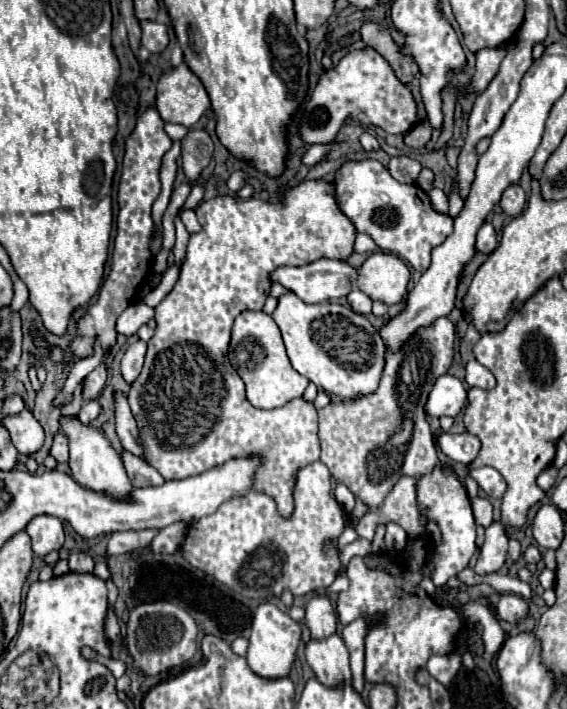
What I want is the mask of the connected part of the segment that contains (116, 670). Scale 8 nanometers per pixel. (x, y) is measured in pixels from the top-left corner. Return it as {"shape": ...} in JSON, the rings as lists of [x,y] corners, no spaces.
{"shape":[[[95,654],[94,659],[104,664],[112,672],[115,678],[121,677],[126,672],[125,663],[120,660],[105,658],[99,654]]]}

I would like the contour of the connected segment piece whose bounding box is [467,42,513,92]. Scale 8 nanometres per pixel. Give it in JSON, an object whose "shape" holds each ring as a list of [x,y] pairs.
{"shape":[[[505,42],[501,46],[495,46],[495,48],[481,48],[475,52],[475,58],[477,58],[477,66],[475,66],[475,76],[471,80],[471,84],[467,86],[481,92],[487,88],[487,84],[491,82],[491,78],[497,74],[499,70],[499,62],[505,58],[507,50],[511,48],[513,44],[511,42]]]}

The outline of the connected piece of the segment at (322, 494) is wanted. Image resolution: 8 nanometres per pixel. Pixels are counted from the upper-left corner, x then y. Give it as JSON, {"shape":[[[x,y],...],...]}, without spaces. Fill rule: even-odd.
{"shape":[[[311,462],[295,472],[293,502],[295,502],[293,514],[289,518],[283,518],[279,516],[275,500],[263,492],[249,492],[247,496],[233,498],[233,502],[221,504],[215,514],[203,516],[189,526],[187,538],[181,546],[181,556],[191,566],[213,576],[215,580],[229,586],[237,594],[261,602],[279,598],[285,590],[289,590],[293,596],[303,596],[307,592],[327,588],[341,568],[335,544],[341,532],[345,530],[345,520],[343,508],[331,494],[331,476],[325,464]]]}

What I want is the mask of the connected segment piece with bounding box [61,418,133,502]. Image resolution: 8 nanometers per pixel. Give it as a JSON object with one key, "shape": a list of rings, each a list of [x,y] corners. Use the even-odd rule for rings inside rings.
{"shape":[[[61,418],[61,430],[67,434],[69,438],[69,450],[71,450],[71,458],[69,458],[69,466],[71,466],[71,476],[75,482],[79,482],[81,486],[93,490],[93,492],[101,492],[111,500],[117,502],[129,502],[131,500],[131,480],[123,468],[123,462],[117,454],[117,450],[111,446],[111,442],[107,440],[103,430],[97,428],[89,428],[81,422],[77,422],[75,418]]]}

